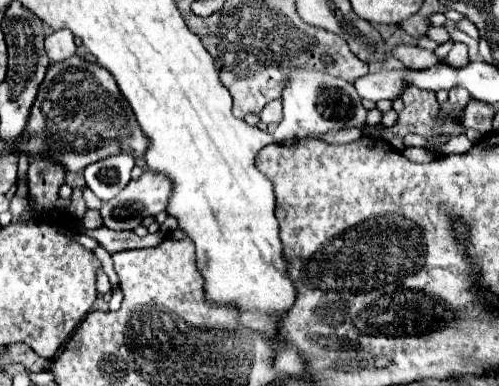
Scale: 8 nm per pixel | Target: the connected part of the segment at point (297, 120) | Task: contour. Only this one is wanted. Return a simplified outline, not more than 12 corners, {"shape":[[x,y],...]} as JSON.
{"shape":[[291,69],[277,143],[361,129],[367,115],[351,83]]}

